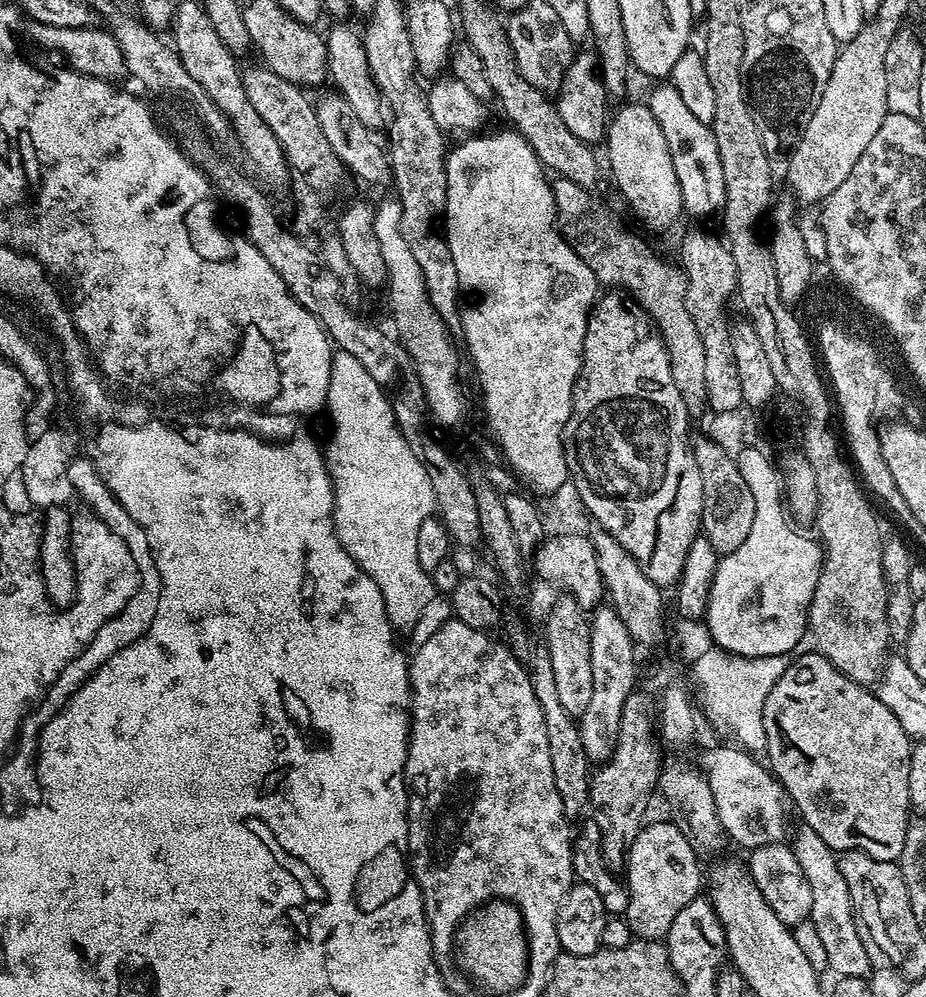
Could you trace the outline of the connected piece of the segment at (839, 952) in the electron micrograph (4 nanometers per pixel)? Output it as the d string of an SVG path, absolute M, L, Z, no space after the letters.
M805 823L799 825L796 841L791 841L790 847L794 858L798 858L798 866L802 866L802 874L806 882L810 882L810 898L812 899L812 914L810 923L818 930L818 938L822 938L822 946L826 949L828 967L837 977L863 976L867 977L873 971L874 964L868 957L869 945L860 937L857 917L854 915L854 897L848 889L848 877L838 859L818 834Z

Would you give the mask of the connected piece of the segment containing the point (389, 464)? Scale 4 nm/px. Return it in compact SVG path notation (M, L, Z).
M336 350L332 354L332 369L330 370L330 386L328 387L328 403L326 405L326 416L332 419L332 441L326 444L326 463L328 475L332 477L332 491L334 493L334 519L336 521L336 537L339 538L341 546L352 555L354 562L367 576L374 578L378 590L384 598L384 605L388 610L388 620L391 621L393 629L397 633L408 634L422 616L422 610L429 605L430 600L438 596L438 589L433 577L419 565L418 544L419 532L422 527L429 523L428 515L437 511L434 488L431 485L430 475L427 474L427 466L421 460L421 453L416 448L408 445L409 437L401 432L400 425L396 423L392 413L392 403L382 387L379 379L371 376L369 365L358 362L354 354Z

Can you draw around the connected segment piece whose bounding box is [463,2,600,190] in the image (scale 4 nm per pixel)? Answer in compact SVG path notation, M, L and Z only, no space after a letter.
M472 2L464 12L463 39L474 50L478 50L478 58L482 58L492 95L497 101L500 99L500 108L512 123L509 125L526 138L545 169L549 173L557 172L554 173L557 177L577 183L580 187L595 189L596 179L600 176L600 164L592 153L595 151L584 141L574 138L566 122L562 122L555 103L520 76L505 25L499 24L486 9Z

